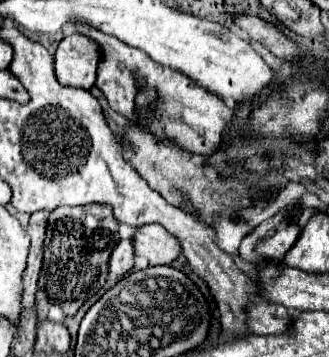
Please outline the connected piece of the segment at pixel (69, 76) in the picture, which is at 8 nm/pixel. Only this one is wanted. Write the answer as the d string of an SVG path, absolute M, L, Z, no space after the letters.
M81 34L63 38L55 52L55 74L59 84L91 90L95 84L97 62L99 46L93 40Z

